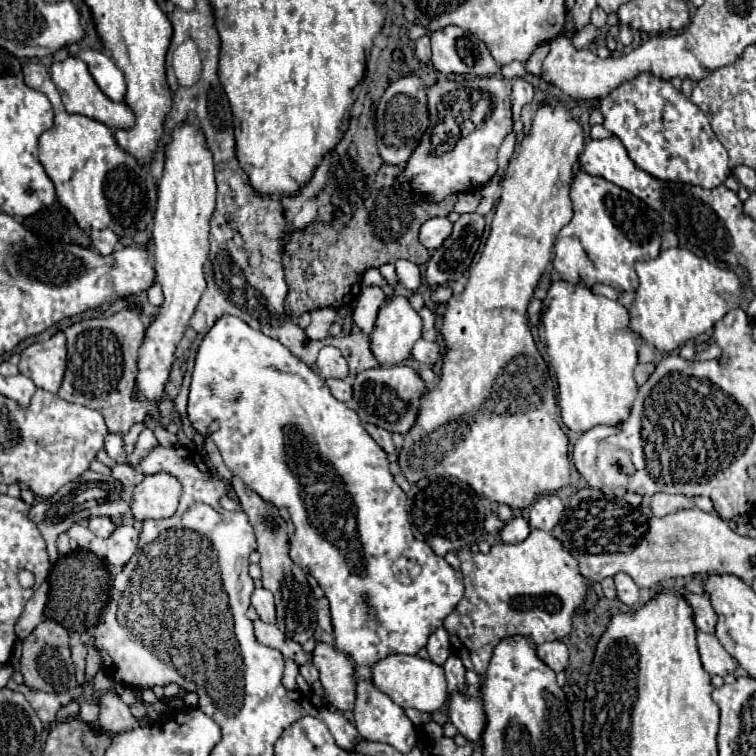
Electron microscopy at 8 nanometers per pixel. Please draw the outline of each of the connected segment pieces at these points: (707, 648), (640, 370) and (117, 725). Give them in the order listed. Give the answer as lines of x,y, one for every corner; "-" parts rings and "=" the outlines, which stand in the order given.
697,631
697,645
699,645
701,663
711,677
713,675
725,677
729,673
735,673
737,661
733,657
729,661
729,653
723,649
723,645
719,643
719,639
715,635
707,635
703,631
=
639,363
635,367
635,381
637,381
637,385
643,385
653,371
655,371
655,363
647,363
647,365
641,365
=
101,691
97,705
99,705
99,725
111,733
127,731
129,727
139,725
139,721
131,715
129,707
113,691

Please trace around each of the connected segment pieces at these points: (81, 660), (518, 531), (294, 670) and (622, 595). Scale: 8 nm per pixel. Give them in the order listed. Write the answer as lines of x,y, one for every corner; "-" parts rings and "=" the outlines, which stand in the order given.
83,643
71,647
71,653
73,653
73,663
75,663
75,677
77,677
77,683
83,685
85,683
85,655
87,655
87,647
=
515,515
513,519
509,519
503,529
501,529
501,539
505,543
521,543
527,535
529,535
531,527
529,523
521,517
521,515
=
292,659
285,660
285,668
282,677
282,684
286,689
296,690
296,678
299,674
299,666
=
621,573
615,575
615,587
617,587
617,599
629,607
637,605
639,599
639,587
633,583
633,579
629,579
629,575

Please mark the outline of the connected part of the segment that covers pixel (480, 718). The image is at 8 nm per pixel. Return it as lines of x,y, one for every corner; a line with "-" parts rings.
453,693
449,699
449,719
457,731
473,745
481,745
481,735
485,731
485,711
479,699
467,697
463,693

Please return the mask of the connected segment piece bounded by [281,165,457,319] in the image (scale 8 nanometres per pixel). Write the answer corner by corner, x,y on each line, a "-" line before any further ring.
381,165
379,173
375,177
375,183
373,183
373,191
371,191
367,203
363,205
363,211
357,211
353,215
351,223
345,225
345,229
335,231
329,223
313,221
305,229
289,227
289,231
285,231
285,235
281,239
283,269
285,269
285,281
287,281
287,287
289,287
289,293
287,293
287,299
285,299
285,315
289,315
291,319
297,319
305,311
311,313
311,311
323,309
323,307
333,307
333,309
343,307
345,303
349,303
353,299
355,285
357,285
357,297
359,297
363,273
371,267
381,267
385,263
395,263
397,259
409,259
415,265
425,265
429,261
427,249
417,239
419,227
427,219
449,215
453,211
453,203
455,203
457,195
451,195
449,199
445,199
441,203
421,203
421,205
417,205
413,201
413,195
409,195
409,191
405,191
405,187
401,187
395,181
399,171
401,171
401,167

